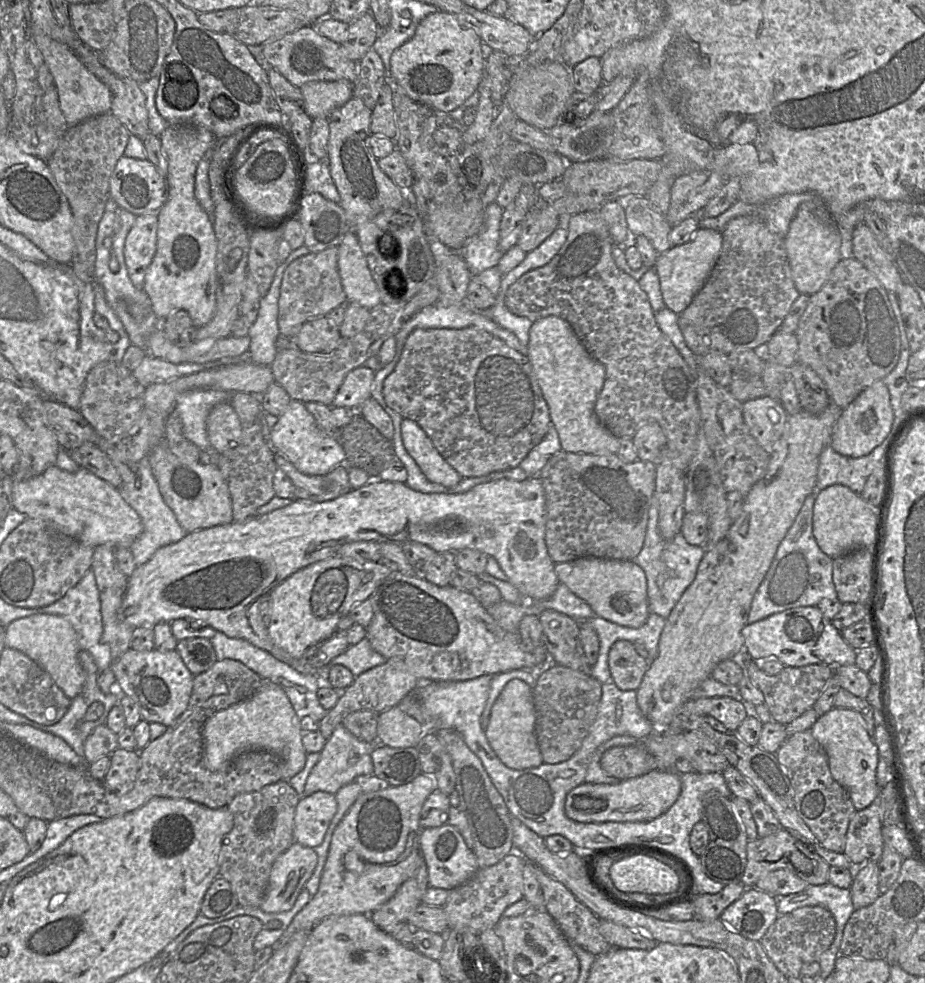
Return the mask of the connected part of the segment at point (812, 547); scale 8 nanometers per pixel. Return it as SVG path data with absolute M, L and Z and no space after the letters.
M815 490L806 497L793 524L780 542L772 563L753 597L747 623L791 608L817 606L824 598L837 598L832 577L833 559L822 552L813 536L813 505L817 492L818 490Z

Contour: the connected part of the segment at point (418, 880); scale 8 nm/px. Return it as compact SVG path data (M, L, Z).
M422 857L421 865L414 875L398 888L390 900L372 913L371 920L389 934L397 924L407 922L409 915L422 903L428 888L428 871Z

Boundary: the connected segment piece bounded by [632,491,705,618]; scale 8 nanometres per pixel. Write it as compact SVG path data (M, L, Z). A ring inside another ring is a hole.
M654 491L648 512L648 522L643 547L632 561L640 566L645 573L650 612L667 618L685 589L693 582L705 549L702 545L689 544L680 532L671 540L664 540L658 531L658 514Z

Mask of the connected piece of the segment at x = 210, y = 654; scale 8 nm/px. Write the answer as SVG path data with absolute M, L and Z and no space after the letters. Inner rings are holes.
M206 638L178 641L176 650L193 676L209 670L218 660L212 643Z

